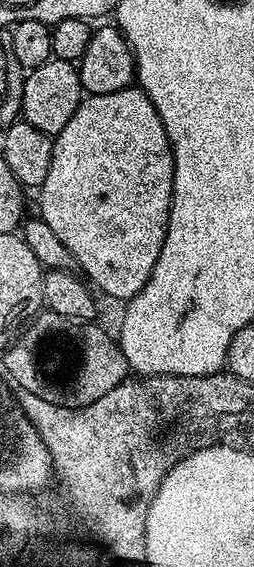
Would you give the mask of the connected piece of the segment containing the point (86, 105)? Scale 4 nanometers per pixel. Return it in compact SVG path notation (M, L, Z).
M124 87L115 93L103 93L102 95L90 95L82 98L79 109L63 125L63 129L53 139L53 156L51 157L51 169L47 169L47 181L39 189L41 195L41 211L39 217L51 225L51 230L67 245L67 249L73 255L74 264L83 272L84 278L98 292L102 291L105 295L110 295L113 299L128 301L134 299L147 285L151 277L151 269L155 269L155 261L159 261L159 249L163 249L163 241L167 233L169 224L169 210L173 204L173 178L175 177L175 165L173 164L173 144L167 137L167 129L163 129L163 121L155 109L155 105L148 99L145 92L140 87Z

